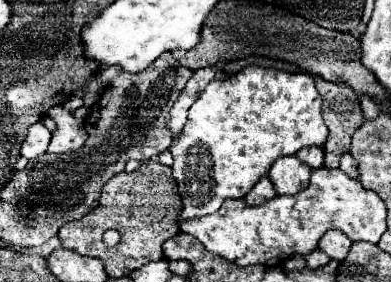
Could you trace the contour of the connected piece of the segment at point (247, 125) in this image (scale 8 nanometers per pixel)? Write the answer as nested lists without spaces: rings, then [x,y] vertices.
[[[244,67],[240,73],[236,75],[230,75],[226,77],[224,81],[212,81],[204,91],[202,95],[198,97],[198,101],[190,107],[188,111],[188,121],[180,133],[178,139],[174,139],[170,151],[172,151],[172,157],[174,157],[174,165],[172,165],[172,171],[174,171],[174,179],[178,183],[178,193],[182,197],[182,213],[178,217],[178,225],[186,219],[192,219],[192,217],[202,217],[202,215],[210,215],[214,211],[220,209],[222,201],[232,197],[232,199],[242,199],[254,185],[256,181],[268,173],[268,169],[272,167],[272,163],[282,157],[282,155],[294,155],[296,151],[300,151],[302,147],[310,147],[310,145],[324,145],[326,143],[326,137],[328,137],[328,127],[326,123],[322,121],[322,113],[320,113],[320,95],[314,87],[314,77],[308,75],[308,73],[286,73],[286,71],[272,71],[272,69],[264,69],[264,67]]]

